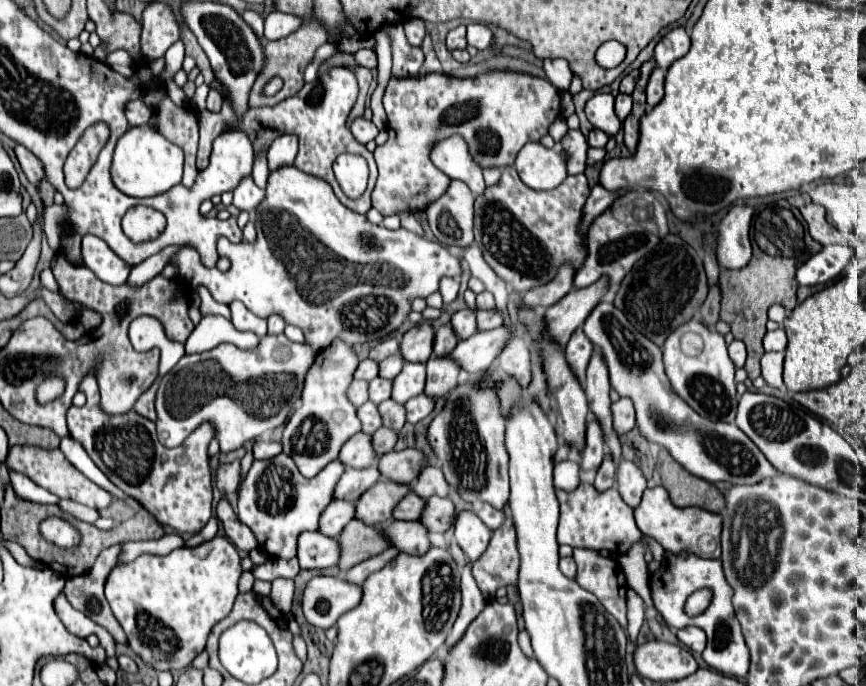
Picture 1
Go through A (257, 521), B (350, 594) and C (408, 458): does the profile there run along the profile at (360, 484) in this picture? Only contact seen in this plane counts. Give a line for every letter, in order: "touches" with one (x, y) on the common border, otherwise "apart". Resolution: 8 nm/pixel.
A: touches (337, 483)
B: apart
C: touches (378, 471)

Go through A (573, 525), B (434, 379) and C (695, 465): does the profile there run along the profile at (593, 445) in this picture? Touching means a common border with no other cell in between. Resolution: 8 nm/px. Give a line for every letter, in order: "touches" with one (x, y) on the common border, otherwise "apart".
A: touches (588, 470)
B: apart
C: apart

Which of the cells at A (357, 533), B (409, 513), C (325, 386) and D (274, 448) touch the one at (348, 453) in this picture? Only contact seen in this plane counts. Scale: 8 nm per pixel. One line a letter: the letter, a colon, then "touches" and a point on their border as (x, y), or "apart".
A: apart
B: apart
C: touches (345, 443)
D: apart

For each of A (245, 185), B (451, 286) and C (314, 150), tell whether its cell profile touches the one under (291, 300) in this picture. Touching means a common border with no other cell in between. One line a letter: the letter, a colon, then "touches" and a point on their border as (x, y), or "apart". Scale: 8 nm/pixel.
A: touches (261, 202)
B: touches (446, 276)
C: touches (331, 188)

